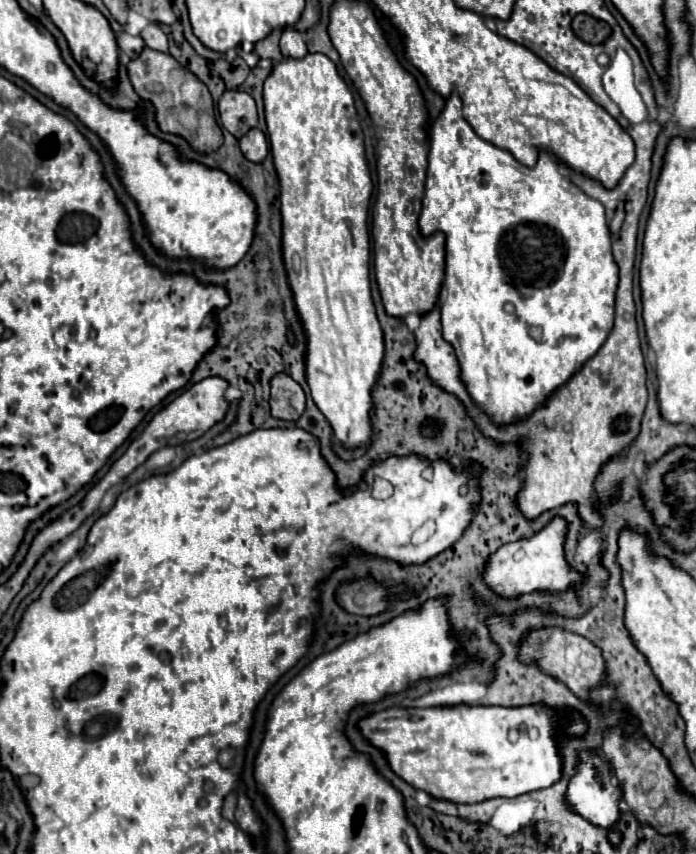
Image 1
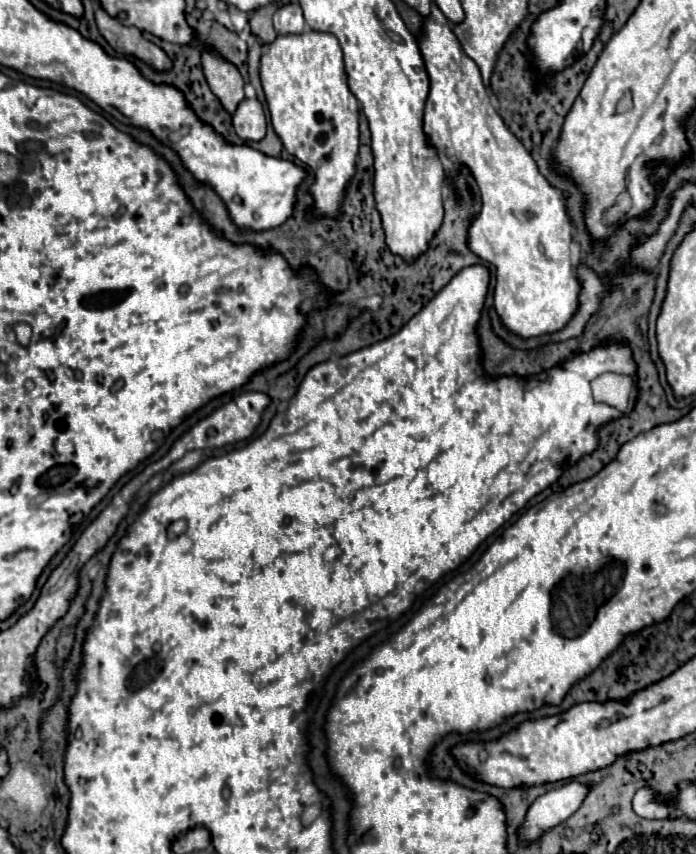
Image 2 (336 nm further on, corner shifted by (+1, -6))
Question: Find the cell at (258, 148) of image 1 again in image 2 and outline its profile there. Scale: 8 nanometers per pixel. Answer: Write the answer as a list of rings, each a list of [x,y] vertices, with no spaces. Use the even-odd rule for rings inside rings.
[[[244,99],[232,115],[232,121],[242,141],[262,141],[266,135],[266,119],[258,99]]]

